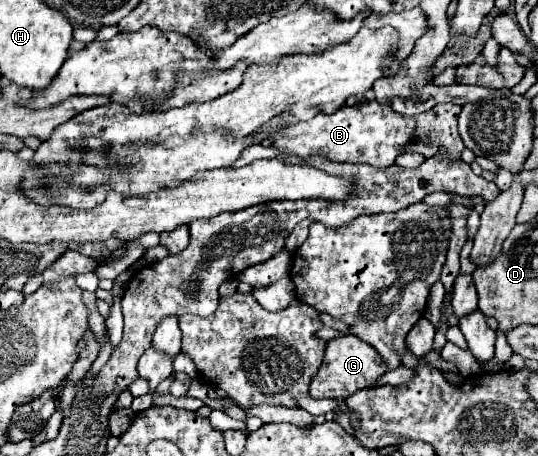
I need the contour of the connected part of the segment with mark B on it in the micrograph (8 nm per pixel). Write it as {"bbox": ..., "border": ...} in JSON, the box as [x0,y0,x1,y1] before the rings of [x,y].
{"bbox":[267,101,417,167],"border":[[[363,101],[353,107],[343,105],[331,115],[319,113],[311,121],[301,121],[301,123],[293,123],[291,117],[277,117],[275,121],[271,121],[271,125],[267,125],[267,129],[271,129],[271,139],[275,143],[273,147],[279,149],[281,153],[295,153],[299,157],[323,155],[339,163],[367,163],[371,167],[387,167],[393,165],[395,159],[403,153],[403,149],[413,141],[415,123],[417,121],[413,117],[403,117],[395,113],[389,105],[379,105],[377,101]]]}

